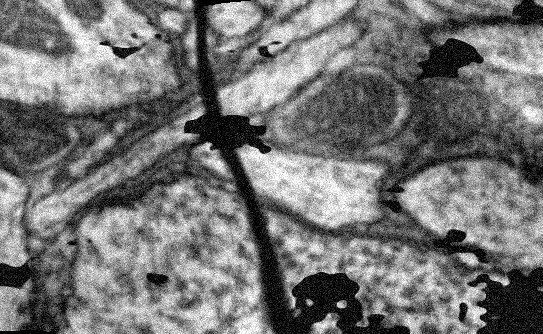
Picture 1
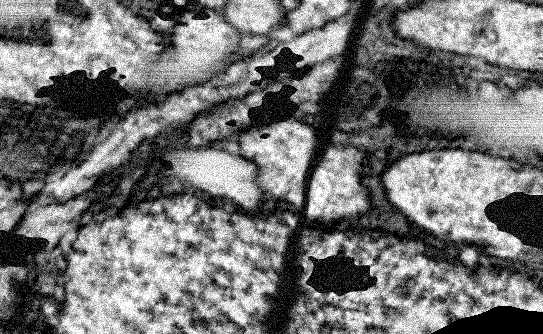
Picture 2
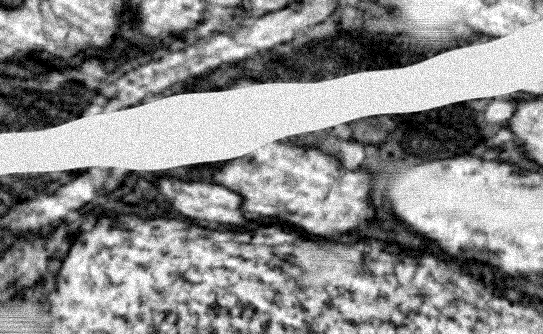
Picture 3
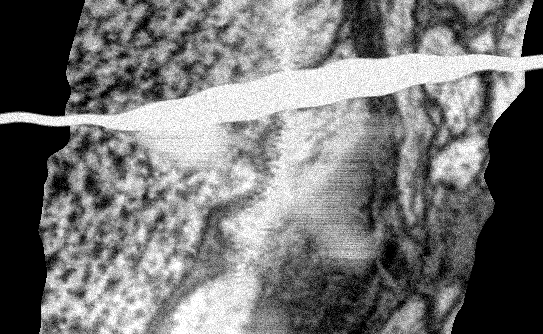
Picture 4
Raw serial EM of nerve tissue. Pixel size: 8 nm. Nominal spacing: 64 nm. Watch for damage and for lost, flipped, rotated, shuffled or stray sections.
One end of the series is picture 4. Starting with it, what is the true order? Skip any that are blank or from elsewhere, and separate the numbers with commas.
4, 3, 2, 1

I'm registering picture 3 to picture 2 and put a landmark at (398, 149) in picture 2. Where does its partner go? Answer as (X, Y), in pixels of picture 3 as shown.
(417, 164)

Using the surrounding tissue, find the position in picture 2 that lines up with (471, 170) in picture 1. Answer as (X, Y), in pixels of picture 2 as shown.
(465, 164)

